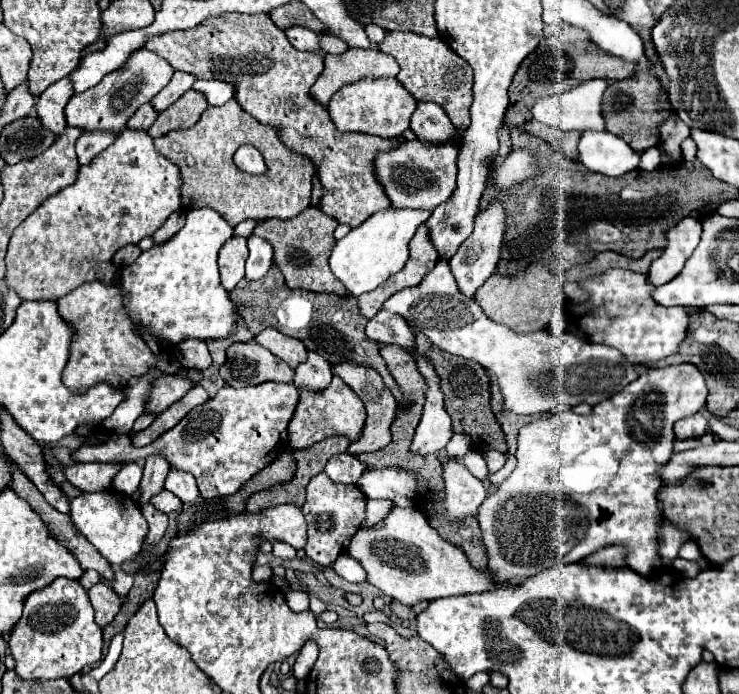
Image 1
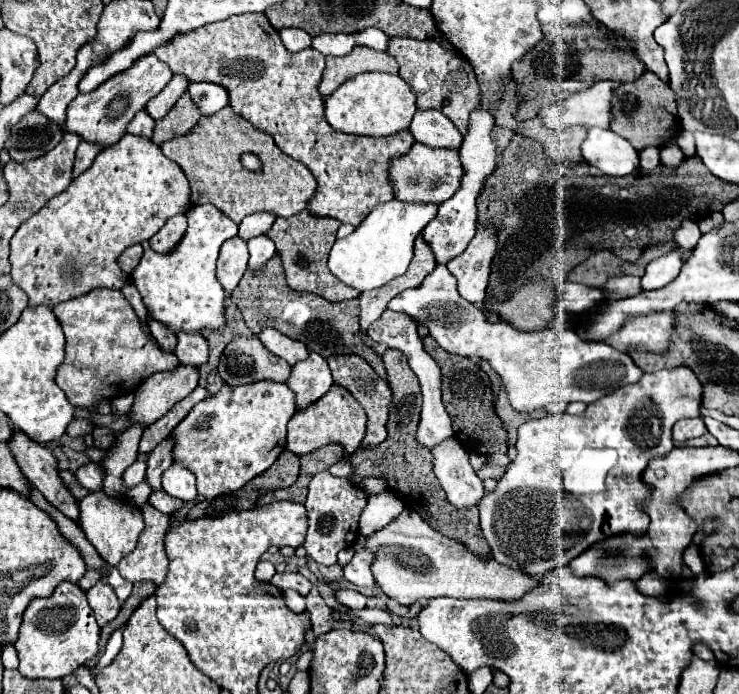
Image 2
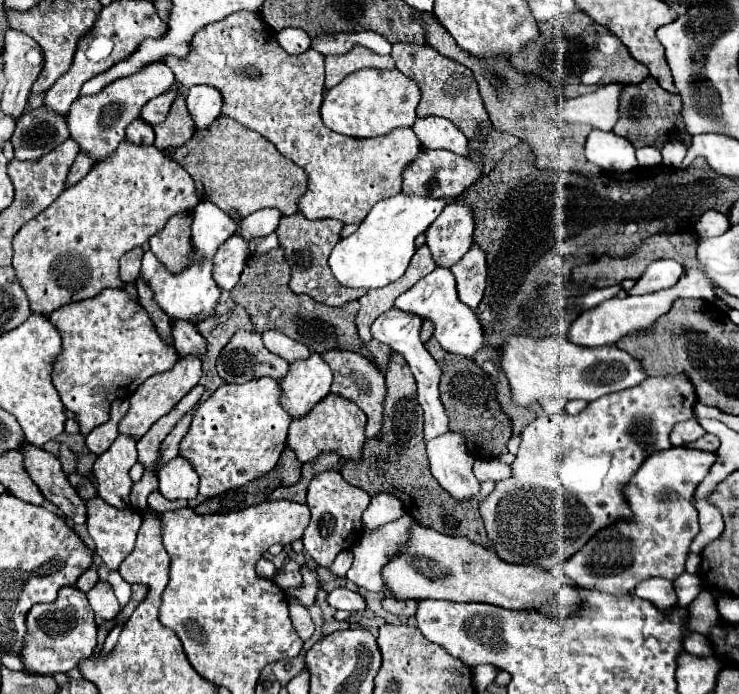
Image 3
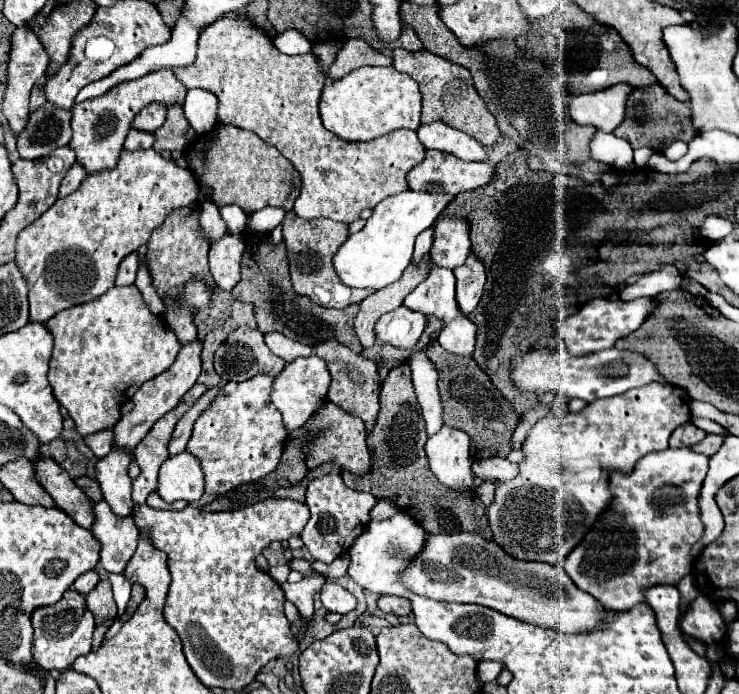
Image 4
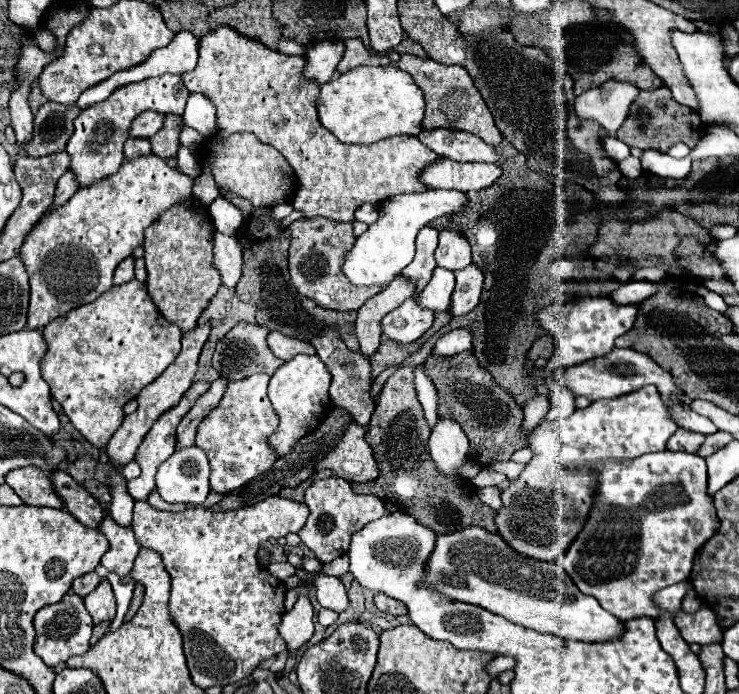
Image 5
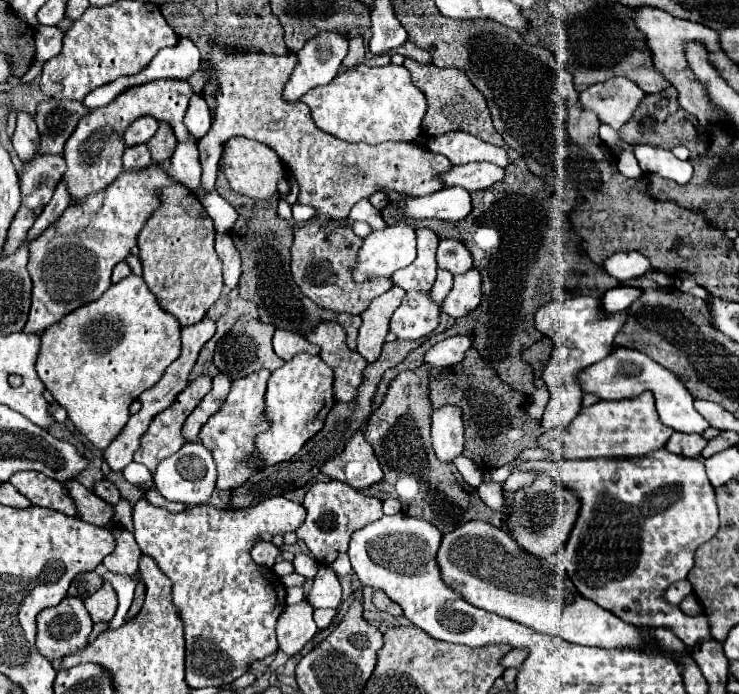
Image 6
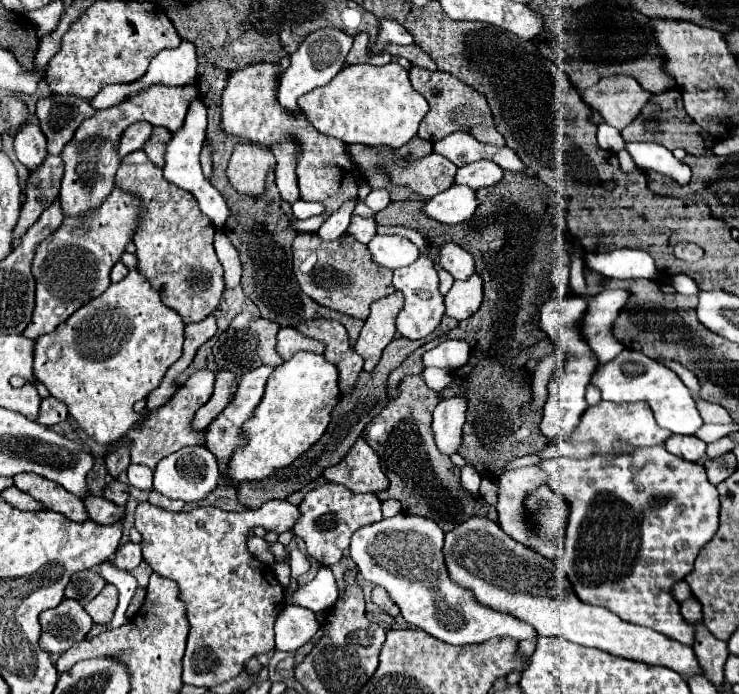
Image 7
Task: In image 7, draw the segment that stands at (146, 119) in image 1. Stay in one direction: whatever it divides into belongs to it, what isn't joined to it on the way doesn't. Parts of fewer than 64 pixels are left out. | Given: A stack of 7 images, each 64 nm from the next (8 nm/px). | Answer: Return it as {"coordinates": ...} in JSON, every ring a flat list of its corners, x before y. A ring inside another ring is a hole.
{"coordinates":[[136,150,122,158,116,184,138,194,144,204,144,214,134,236,138,272,160,292,162,302,182,316,184,324,204,320,218,306,224,292,222,264,212,246,216,230,210,218,200,212,190,192,164,180,162,168,152,166,144,150]]}

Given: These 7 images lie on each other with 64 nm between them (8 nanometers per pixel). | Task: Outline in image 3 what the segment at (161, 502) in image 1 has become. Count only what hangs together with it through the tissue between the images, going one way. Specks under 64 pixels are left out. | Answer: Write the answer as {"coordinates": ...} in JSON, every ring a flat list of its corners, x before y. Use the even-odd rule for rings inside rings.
{"coordinates":[[152,492,150,498,148,498,148,506,156,512,172,512,172,510,180,510,180,508,186,508,188,502,186,500,168,500,164,498,160,492]]}

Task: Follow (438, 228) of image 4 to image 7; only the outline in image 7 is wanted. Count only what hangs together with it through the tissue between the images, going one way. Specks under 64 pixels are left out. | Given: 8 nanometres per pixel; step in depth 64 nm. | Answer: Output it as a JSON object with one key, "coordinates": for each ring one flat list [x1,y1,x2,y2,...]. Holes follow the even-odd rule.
{"coordinates":[[444,244,440,250,440,268,448,270,454,280,466,280,474,272,474,260,472,256,458,244]]}

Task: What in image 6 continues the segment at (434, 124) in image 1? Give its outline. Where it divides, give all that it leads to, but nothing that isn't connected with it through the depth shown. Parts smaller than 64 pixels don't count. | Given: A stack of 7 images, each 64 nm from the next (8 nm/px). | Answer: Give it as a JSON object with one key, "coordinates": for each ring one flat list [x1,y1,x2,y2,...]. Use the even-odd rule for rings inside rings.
{"coordinates":[[450,132,440,134,436,138,426,138,428,150,446,156,452,164,468,164,468,162,492,162,496,166,508,166,510,158,504,148,488,144,468,132]]}

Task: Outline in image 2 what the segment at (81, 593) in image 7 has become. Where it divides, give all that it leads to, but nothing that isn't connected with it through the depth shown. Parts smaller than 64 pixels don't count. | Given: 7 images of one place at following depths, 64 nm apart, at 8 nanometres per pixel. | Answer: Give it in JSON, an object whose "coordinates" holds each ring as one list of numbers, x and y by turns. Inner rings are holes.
{"coordinates":[[86,570,86,574,80,578,78,586,80,586,82,590,90,590,98,580,100,580,100,572,98,572,98,570]]}

